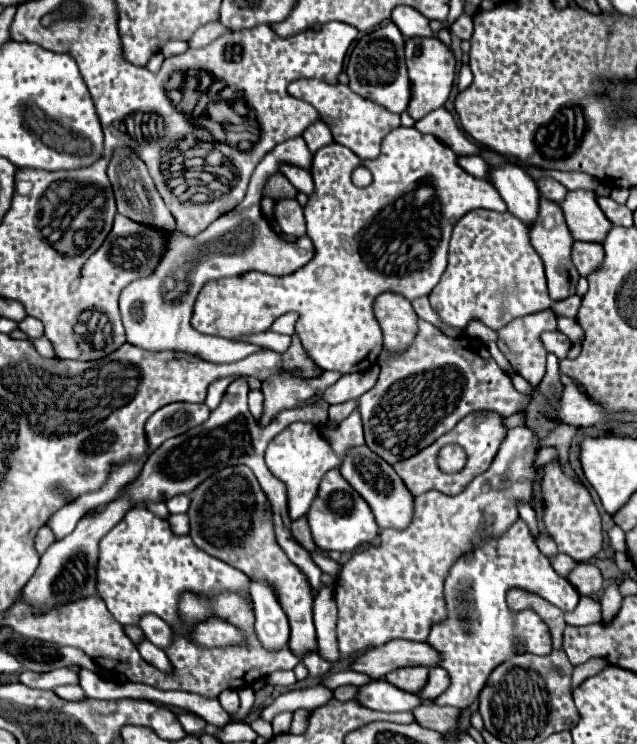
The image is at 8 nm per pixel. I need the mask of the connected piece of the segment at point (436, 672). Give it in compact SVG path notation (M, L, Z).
M435 666L435 668L429 668L429 678L427 678L427 684L423 686L423 690L417 694L423 702L431 702L435 700L437 696L441 696L445 690L447 690L447 672L443 672L443 668Z

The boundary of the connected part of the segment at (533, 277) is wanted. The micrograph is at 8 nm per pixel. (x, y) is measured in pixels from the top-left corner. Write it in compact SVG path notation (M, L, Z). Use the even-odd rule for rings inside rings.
M475 210L463 216L451 236L451 248L449 248L449 266L445 274L441 276L439 284L431 290L429 302L433 310L455 328L465 328L471 320L483 322L491 330L501 330L511 320L535 314L541 310L547 310L551 306L551 298L547 296L547 282L545 282L545 270L543 260L531 248L527 228L525 224L513 216L511 212L487 212L487 210Z

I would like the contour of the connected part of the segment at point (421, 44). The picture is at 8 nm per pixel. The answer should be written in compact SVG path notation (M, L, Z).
M435 36L431 40L407 40L405 42L405 64L409 70L411 80L411 100L409 100L409 116L413 120L419 120L427 116L427 112L433 112L441 108L451 92L453 78L455 78L455 58L449 48L445 48Z

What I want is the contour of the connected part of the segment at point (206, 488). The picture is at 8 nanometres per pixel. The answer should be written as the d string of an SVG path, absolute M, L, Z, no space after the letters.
M227 466L207 480L203 480L193 492L187 494L191 506L187 510L195 546L219 558L233 568L245 572L251 580L263 580L275 586L279 592L279 602L287 610L291 624L291 650L297 656L305 656L309 650L317 648L317 636L313 626L313 592L307 586L301 570L287 560L285 552L279 548L275 534L271 530L271 512L267 508L267 496L259 488L255 474L247 466Z

